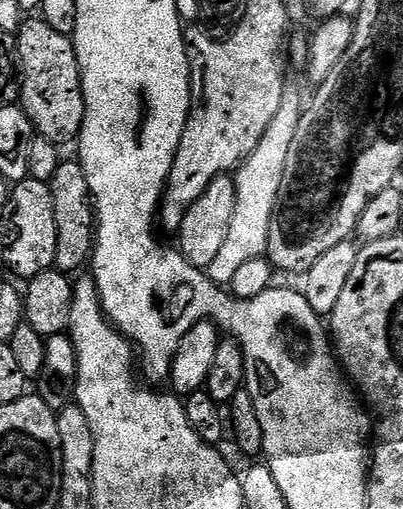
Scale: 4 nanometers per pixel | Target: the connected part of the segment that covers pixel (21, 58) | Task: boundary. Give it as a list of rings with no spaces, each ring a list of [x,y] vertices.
[[[40,16],[29,18],[32,18],[29,22],[28,19],[21,21],[16,40],[18,62],[22,67],[19,105],[24,107],[26,116],[36,128],[37,135],[49,138],[54,143],[64,144],[67,138],[75,139],[79,135],[84,123],[84,93],[76,46],[72,43],[71,37],[54,31]]]

